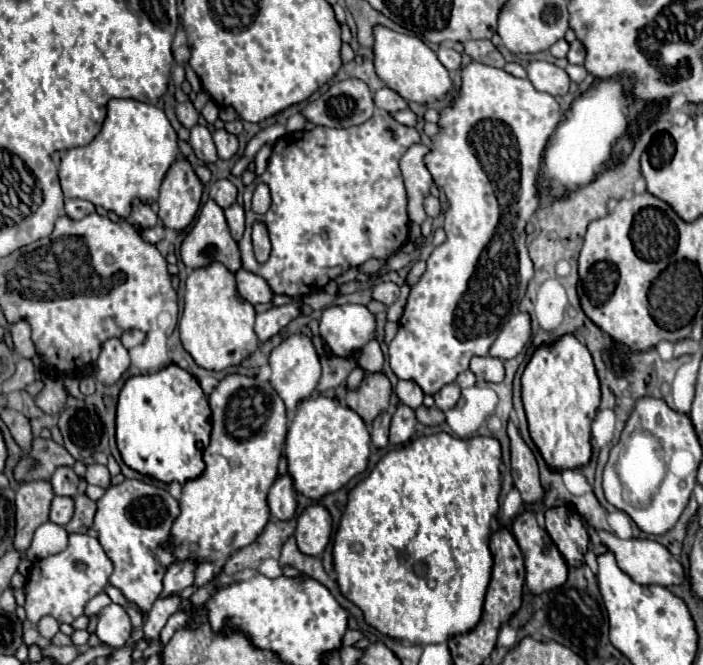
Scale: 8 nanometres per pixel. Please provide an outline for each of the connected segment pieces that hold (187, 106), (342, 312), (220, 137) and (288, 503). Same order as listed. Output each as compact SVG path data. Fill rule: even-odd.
M189 100L177 104L175 112L177 112L179 122L181 122L183 126L187 126L187 128L193 128L193 126L197 124L197 120L199 120L199 112L195 110L195 106L193 106Z
M361 304L329 306L319 320L319 332L337 356L359 352L375 334L375 316Z
M223 128L213 132L213 140L215 140L215 146L217 146L219 158L227 160L227 158L231 158L231 156L237 152L237 136L229 134L229 132L223 130Z
M283 474L275 480L275 484L269 490L267 496L271 516L279 520L289 520L295 514L297 502L295 502L295 488L293 488L293 478L289 474Z

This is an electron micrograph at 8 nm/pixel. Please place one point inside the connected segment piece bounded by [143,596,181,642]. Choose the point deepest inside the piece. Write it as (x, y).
(162, 609)

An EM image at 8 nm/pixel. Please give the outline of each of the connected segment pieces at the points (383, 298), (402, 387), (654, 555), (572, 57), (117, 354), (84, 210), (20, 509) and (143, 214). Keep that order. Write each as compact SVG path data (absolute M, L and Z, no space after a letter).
M379 282L373 286L373 300L383 302L385 306L391 306L399 298L399 286L393 282Z
M399 380L399 384L397 384L397 396L399 396L399 400L403 404L407 404L407 406L411 406L415 410L415 408L419 408L423 404L423 396L425 394L419 388L417 382L413 382L413 380Z
M597 532L603 540L603 544L615 554L619 568L629 574L637 584L659 584L659 586L679 586L685 580L685 570L681 566L679 560L673 558L673 554L659 542L651 542L651 540L639 540L639 538L631 538L631 540L623 540L617 538L611 532Z
M575 40L575 42L571 44L569 54L567 54L567 60L569 60L571 64L583 64L583 60L585 60L585 48L583 48L583 44L581 44L579 40Z
M109 338L101 344L99 358L95 362L95 378L103 384L115 384L129 368L129 354L119 338Z
M73 198L73 200L65 200L65 212L71 220L81 220L83 216L95 212L95 206L87 200L79 200L79 198Z
M45 480L23 482L17 490L17 534L15 550L25 552L33 540L33 532L49 520L49 506L53 500L53 488Z
M135 202L133 204L133 210L127 218L131 224L139 226L141 230L145 228L153 228L158 222L158 215L155 214L155 210L149 206L149 204L143 204L143 202Z

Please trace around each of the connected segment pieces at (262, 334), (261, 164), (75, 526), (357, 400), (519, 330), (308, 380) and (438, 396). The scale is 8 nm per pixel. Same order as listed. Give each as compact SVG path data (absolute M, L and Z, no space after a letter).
M292 298L291 302L280 307L271 308L263 314L257 314L255 322L255 334L261 342L269 340L275 336L281 328L285 328L291 320L300 315L299 306L302 304L302 298Z
M264 145L259 152L256 154L254 163L255 163L255 174L260 176L265 172L269 158L272 154L272 147L269 145Z
M77 494L75 498L75 514L73 518L65 524L67 532L87 532L93 524L93 516L95 516L95 502L89 500L85 494Z
M383 372L365 374L357 390L347 390L345 402L349 408L359 412L359 416L371 424L375 416L389 406L391 396L391 382Z
M517 312L499 332L489 354L501 360L515 358L523 350L523 346L529 342L529 338L531 338L531 318L529 314Z
M293 334L289 338L285 338L273 352L269 358L271 364L271 386L275 388L275 392L281 396L281 400L285 402L287 408L287 416L289 420L295 414L297 402L311 396L311 392L317 388L317 382L321 378L321 364L319 364L319 356L313 348L313 342L309 336L305 334Z
M453 382L453 384L443 386L439 392L435 392L435 394L433 394L433 400L435 400L435 406L445 412L445 410L449 410L449 408L453 408L453 406L457 404L459 396L461 396L461 390L459 390L459 386Z

